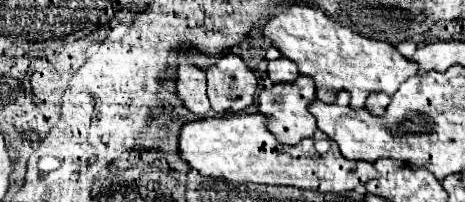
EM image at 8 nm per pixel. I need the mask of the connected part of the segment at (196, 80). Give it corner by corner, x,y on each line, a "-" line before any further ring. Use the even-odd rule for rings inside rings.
182,50
178,58
176,94
182,100
184,108
196,116
208,116
210,102
206,96
206,72
188,60
186,50

